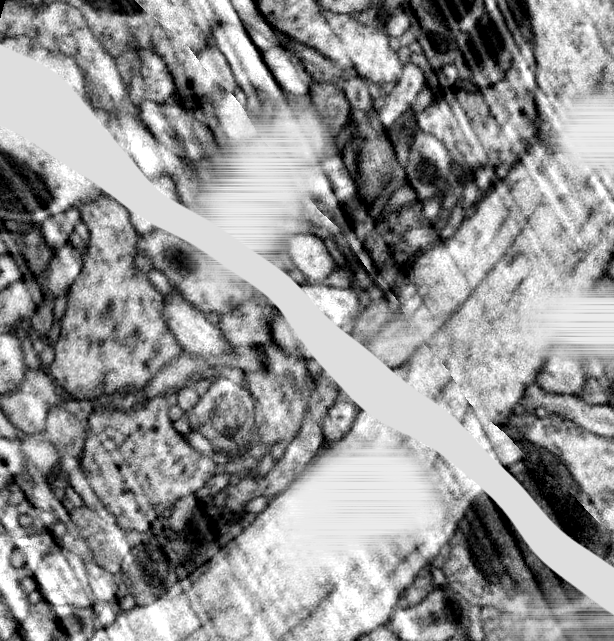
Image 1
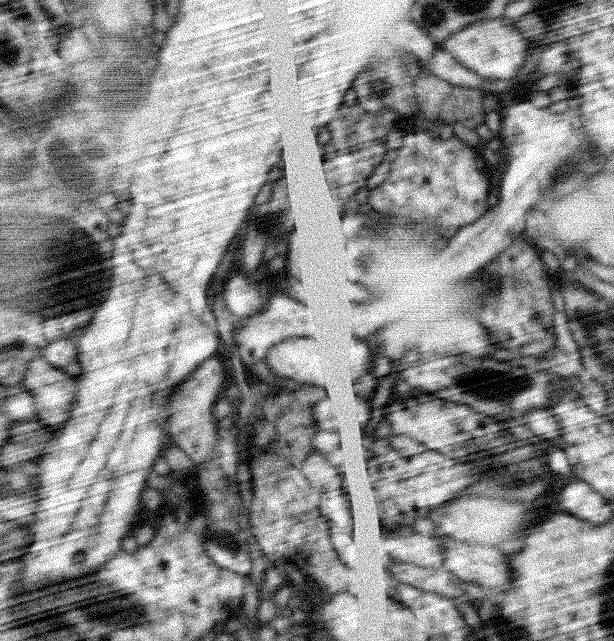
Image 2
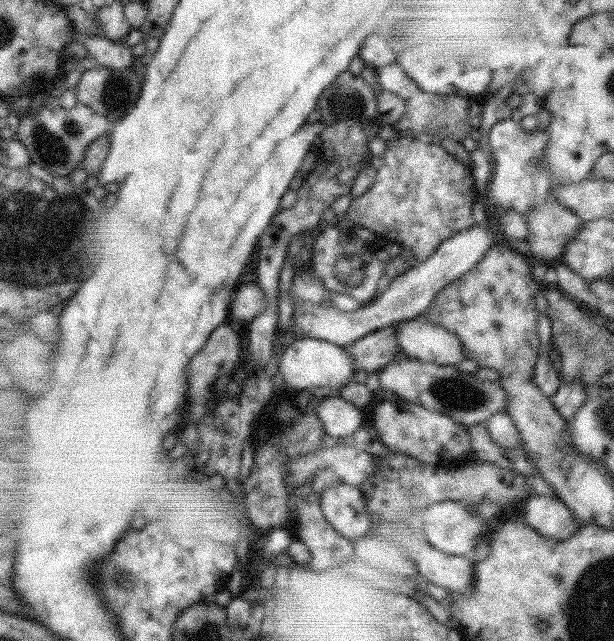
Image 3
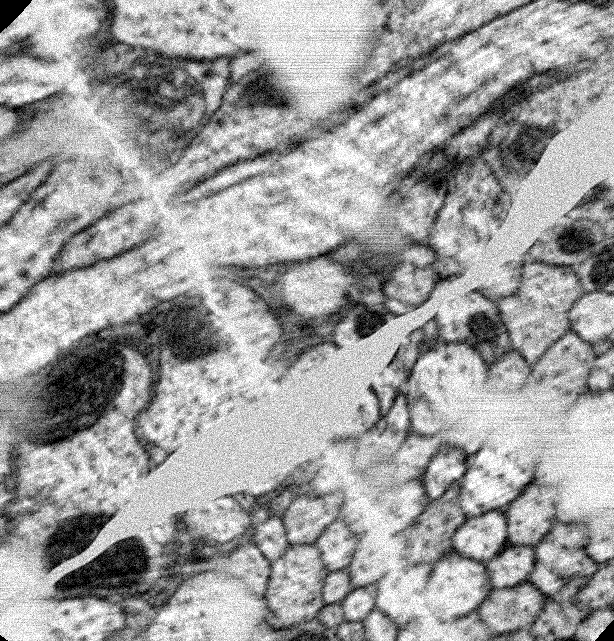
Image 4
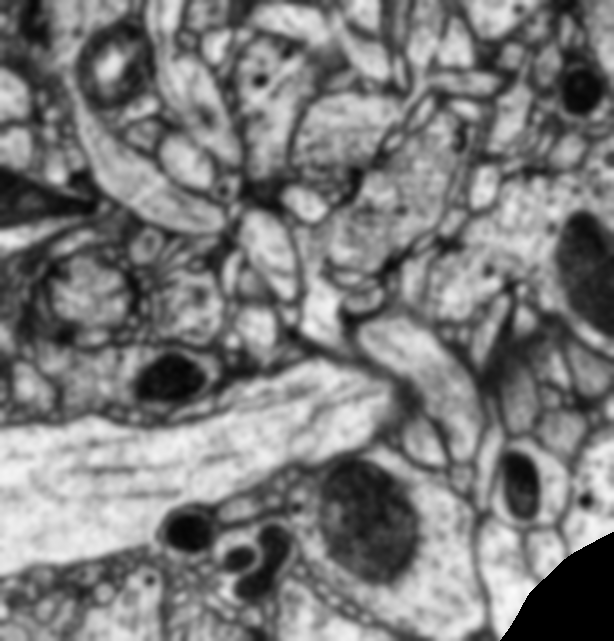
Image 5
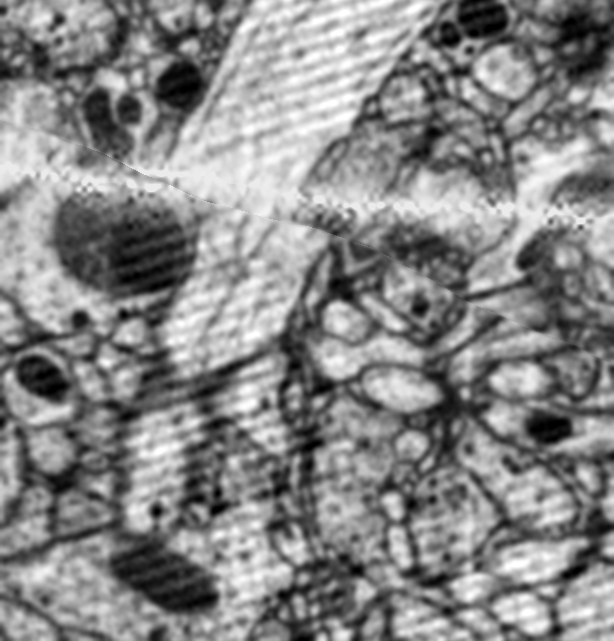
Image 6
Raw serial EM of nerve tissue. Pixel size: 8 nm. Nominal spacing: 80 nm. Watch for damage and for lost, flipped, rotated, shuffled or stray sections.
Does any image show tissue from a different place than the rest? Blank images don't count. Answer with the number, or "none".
4

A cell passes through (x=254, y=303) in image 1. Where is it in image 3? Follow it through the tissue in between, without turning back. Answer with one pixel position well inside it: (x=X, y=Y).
(x=374, y=352)

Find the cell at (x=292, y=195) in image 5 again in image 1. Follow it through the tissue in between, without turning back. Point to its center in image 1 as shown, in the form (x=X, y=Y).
(x=308, y=253)

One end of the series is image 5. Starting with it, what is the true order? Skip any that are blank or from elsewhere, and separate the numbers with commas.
5, 6, 2, 3, 1

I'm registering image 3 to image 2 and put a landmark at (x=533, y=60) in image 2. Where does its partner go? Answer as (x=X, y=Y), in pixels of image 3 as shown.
(x=508, y=72)

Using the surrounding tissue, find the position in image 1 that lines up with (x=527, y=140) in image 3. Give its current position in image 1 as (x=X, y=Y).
(x=16, y=485)

